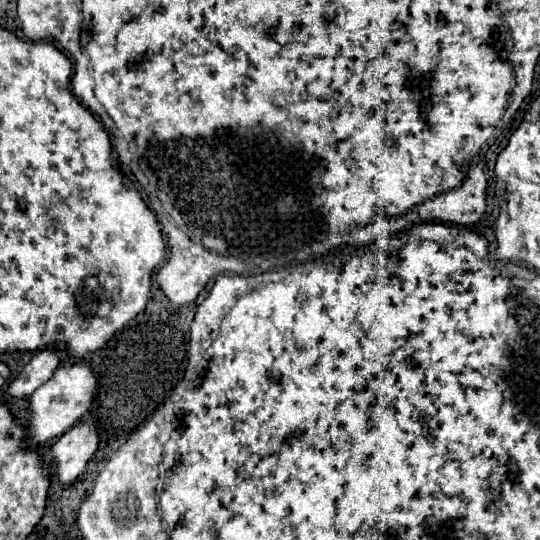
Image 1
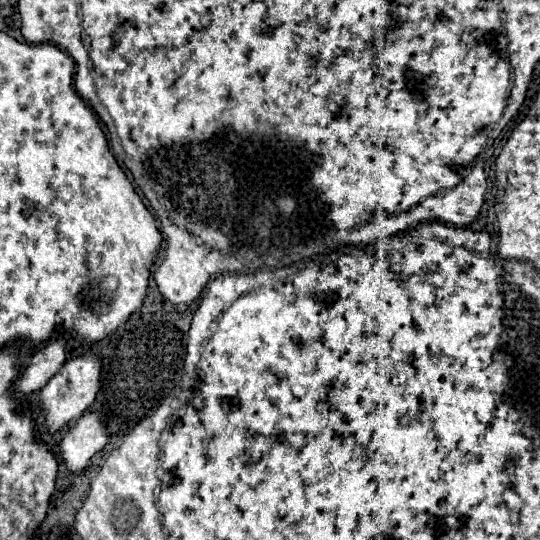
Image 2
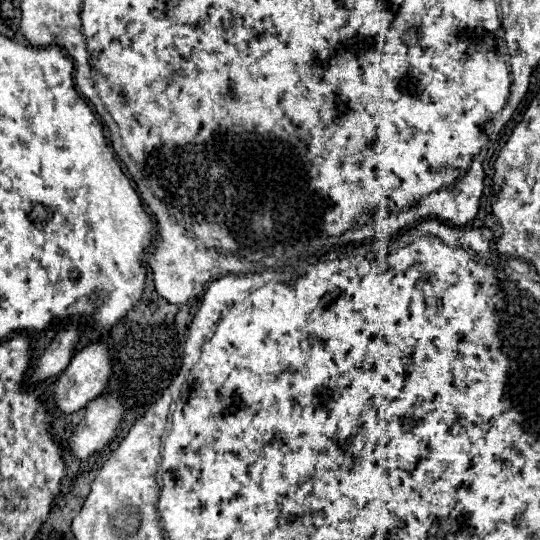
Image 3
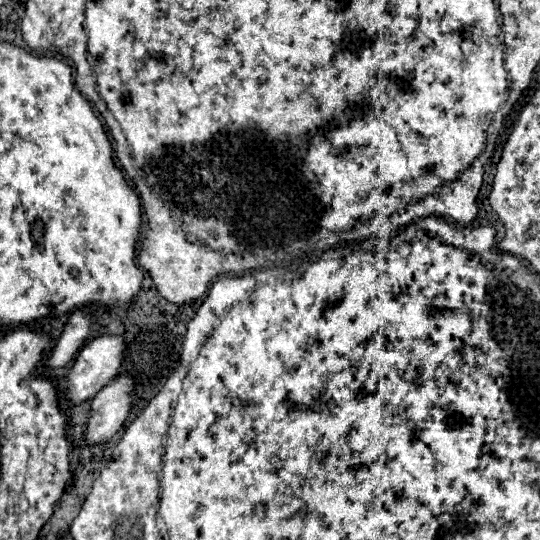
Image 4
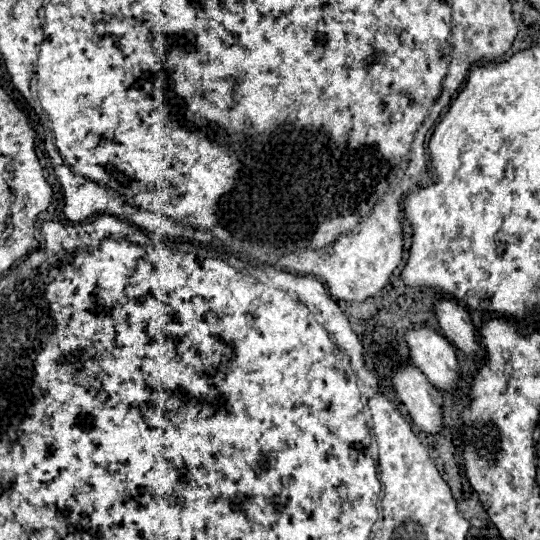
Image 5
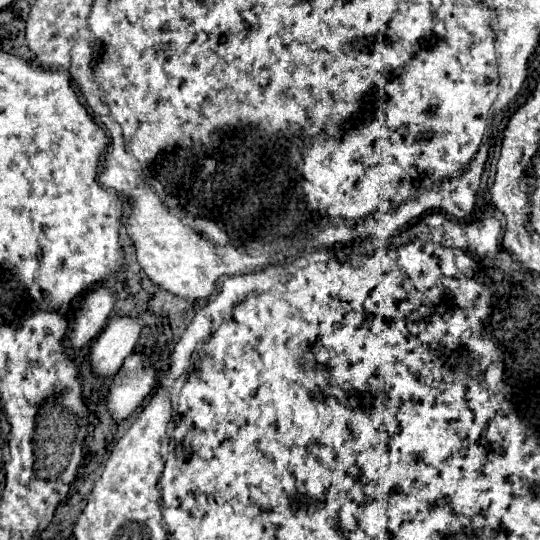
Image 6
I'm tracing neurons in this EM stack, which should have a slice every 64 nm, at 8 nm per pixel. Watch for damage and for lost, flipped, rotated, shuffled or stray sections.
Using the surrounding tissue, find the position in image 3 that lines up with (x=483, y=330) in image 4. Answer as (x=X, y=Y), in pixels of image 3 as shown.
(x=483, y=330)

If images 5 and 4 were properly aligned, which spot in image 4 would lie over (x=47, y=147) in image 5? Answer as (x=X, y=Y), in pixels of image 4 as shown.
(x=492, y=147)

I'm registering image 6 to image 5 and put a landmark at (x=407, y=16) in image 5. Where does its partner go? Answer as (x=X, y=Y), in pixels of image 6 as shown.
(x=132, y=16)

